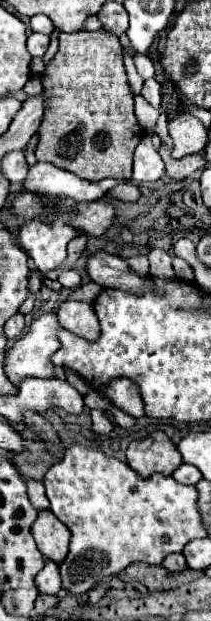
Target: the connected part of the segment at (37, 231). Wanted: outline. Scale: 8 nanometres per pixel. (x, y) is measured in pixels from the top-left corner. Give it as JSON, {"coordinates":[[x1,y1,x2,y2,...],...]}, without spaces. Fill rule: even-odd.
{"coordinates":[[63,213,59,219,55,219,53,225,35,219,19,229,21,247,29,253,41,273,47,273,63,263,67,257,67,243,79,235,77,229,65,223,67,219,69,215]]}

